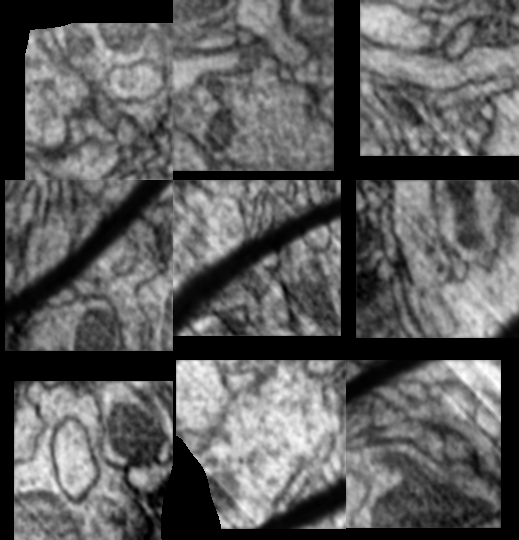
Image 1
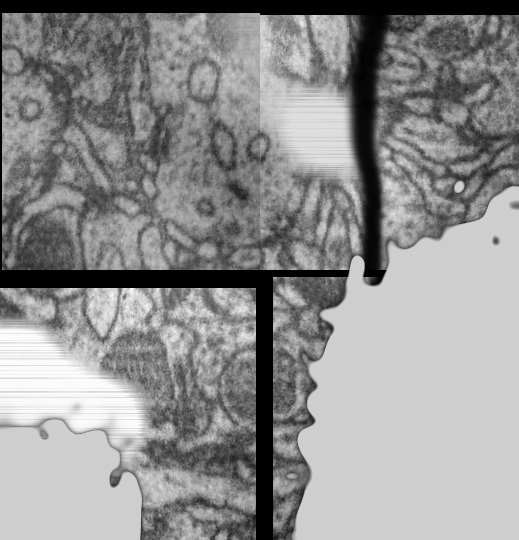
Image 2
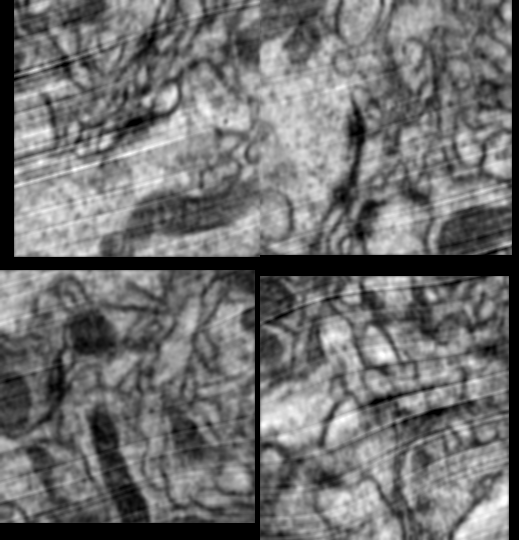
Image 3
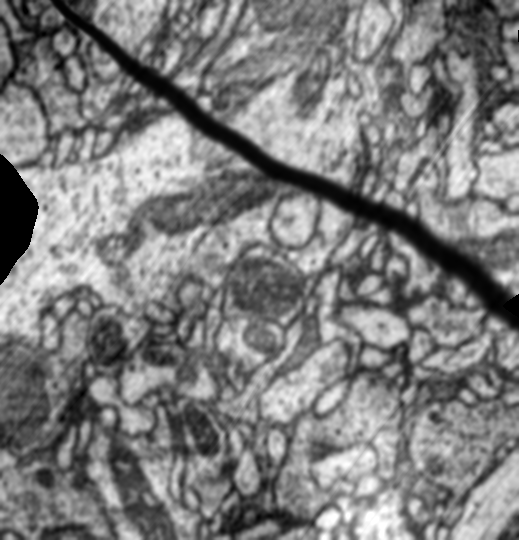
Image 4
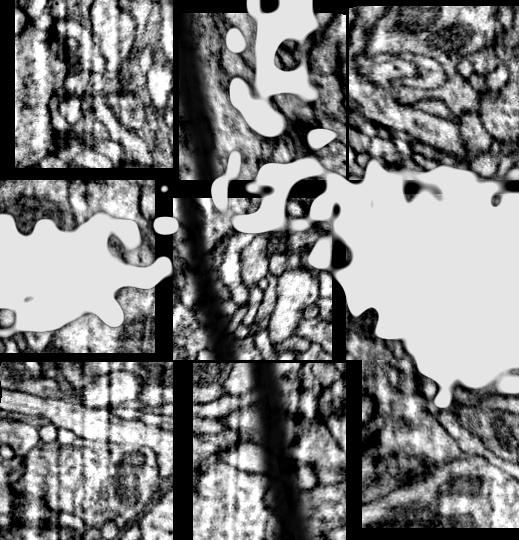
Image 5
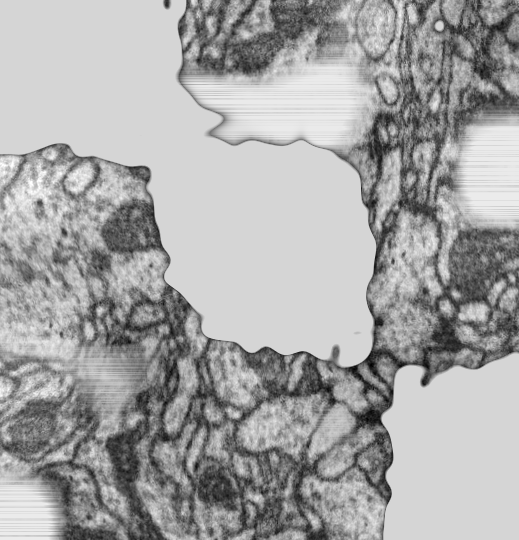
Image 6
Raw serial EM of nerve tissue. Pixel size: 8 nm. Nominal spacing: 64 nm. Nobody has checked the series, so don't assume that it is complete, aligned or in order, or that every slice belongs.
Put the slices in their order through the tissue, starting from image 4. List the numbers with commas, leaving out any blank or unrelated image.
4, 3, 6, 5, 2, 1

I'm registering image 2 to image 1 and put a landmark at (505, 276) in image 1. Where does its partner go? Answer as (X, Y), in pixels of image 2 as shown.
(246, 95)

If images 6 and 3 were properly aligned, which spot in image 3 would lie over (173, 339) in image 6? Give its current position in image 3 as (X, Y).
(158, 324)

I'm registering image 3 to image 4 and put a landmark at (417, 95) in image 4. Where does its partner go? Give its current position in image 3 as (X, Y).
(414, 71)

